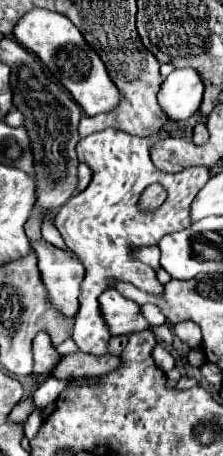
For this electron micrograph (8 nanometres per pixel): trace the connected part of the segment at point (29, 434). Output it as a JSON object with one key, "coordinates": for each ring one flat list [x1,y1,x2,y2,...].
{"coordinates":[[42,409,35,410,28,417,27,422,25,423,24,434,29,440,33,439,36,436,43,423,43,419,41,418,41,412]]}

